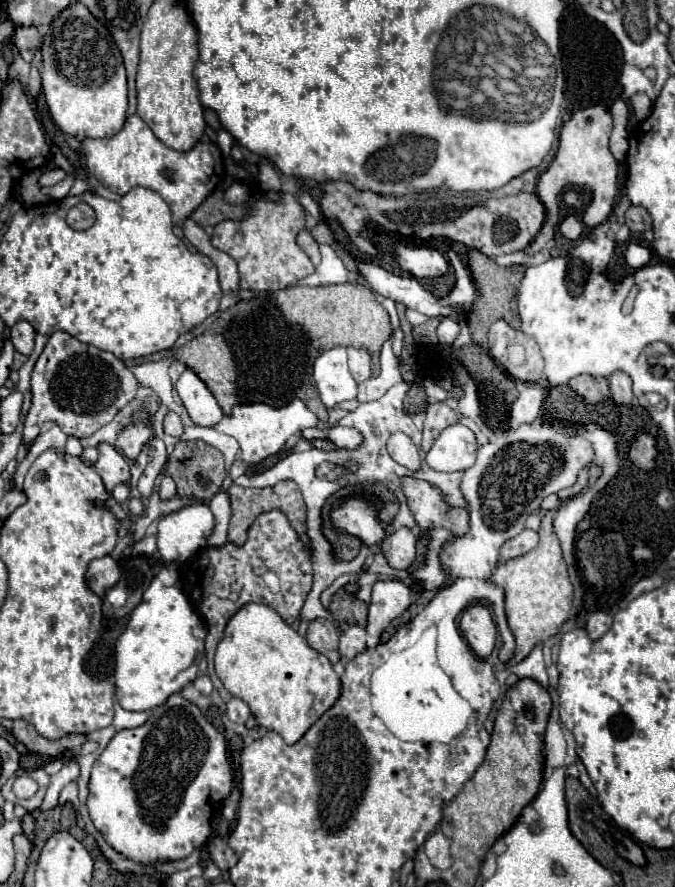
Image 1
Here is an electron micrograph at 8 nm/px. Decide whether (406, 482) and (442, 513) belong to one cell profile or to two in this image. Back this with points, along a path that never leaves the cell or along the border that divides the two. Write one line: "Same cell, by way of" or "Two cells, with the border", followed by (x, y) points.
Same cell, by way of (427, 491)

